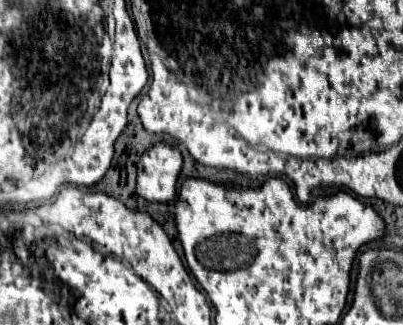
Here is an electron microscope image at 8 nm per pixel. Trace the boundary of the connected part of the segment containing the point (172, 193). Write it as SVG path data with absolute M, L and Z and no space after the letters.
M156 143L138 161L136 193L146 201L166 203L176 197L176 181L182 169L182 155L176 147Z

